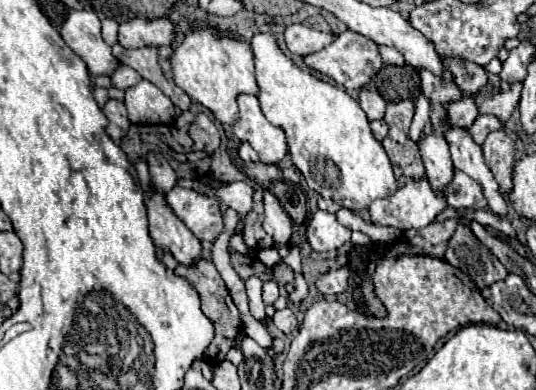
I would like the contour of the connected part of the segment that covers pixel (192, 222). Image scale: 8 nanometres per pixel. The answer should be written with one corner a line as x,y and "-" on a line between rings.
176,185
166,193
166,201
200,241
214,243
224,231
220,201
216,197

